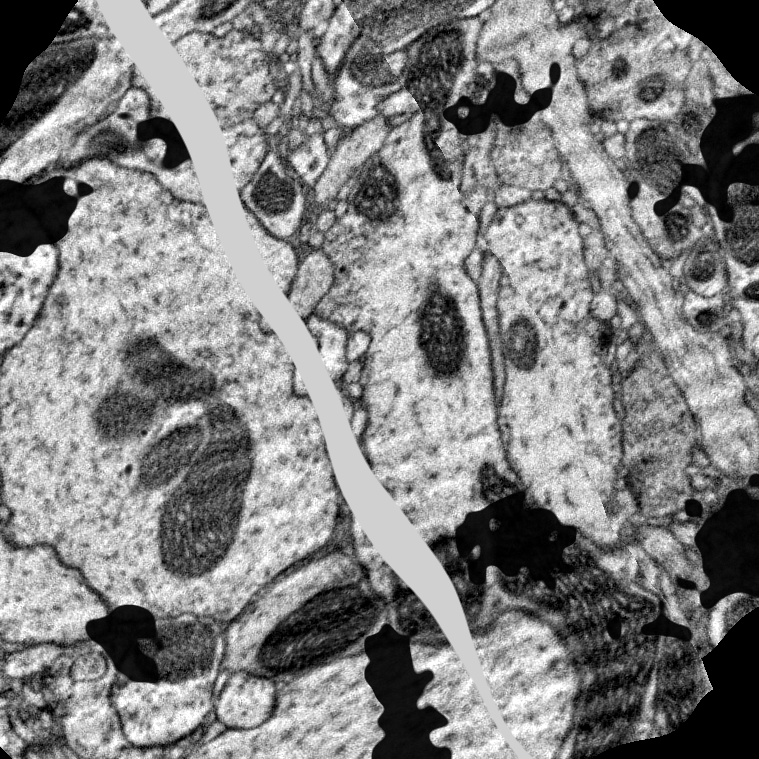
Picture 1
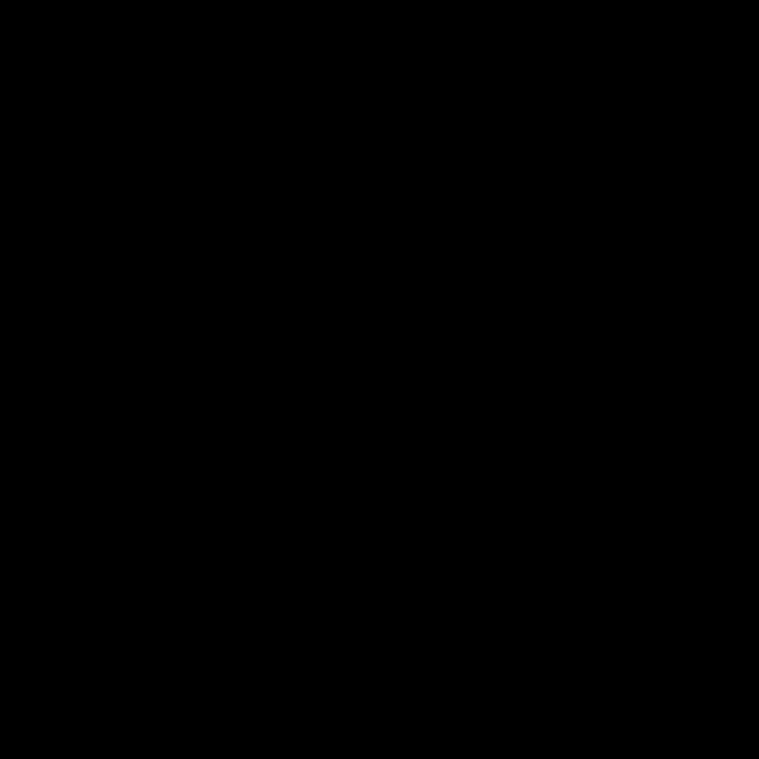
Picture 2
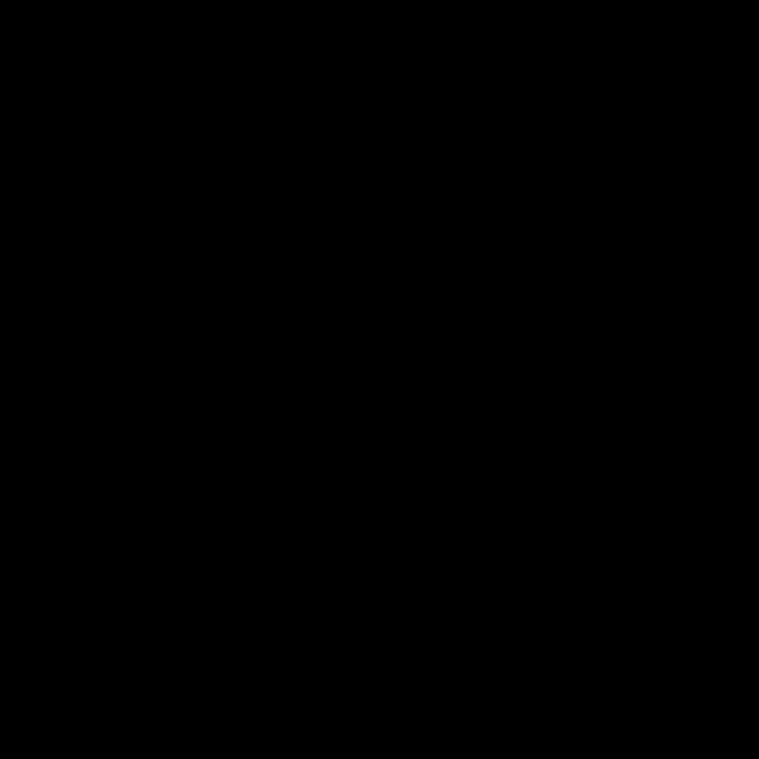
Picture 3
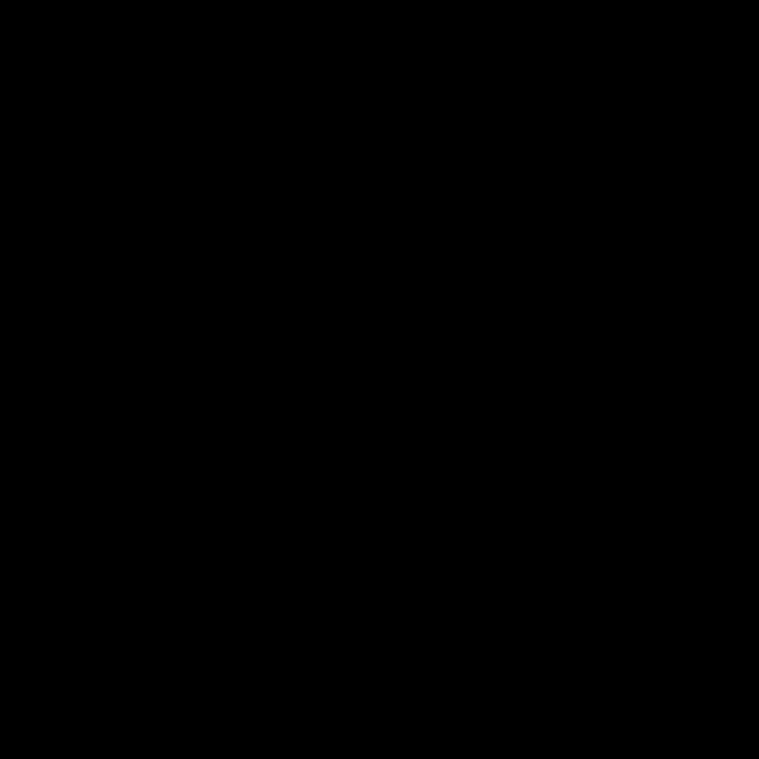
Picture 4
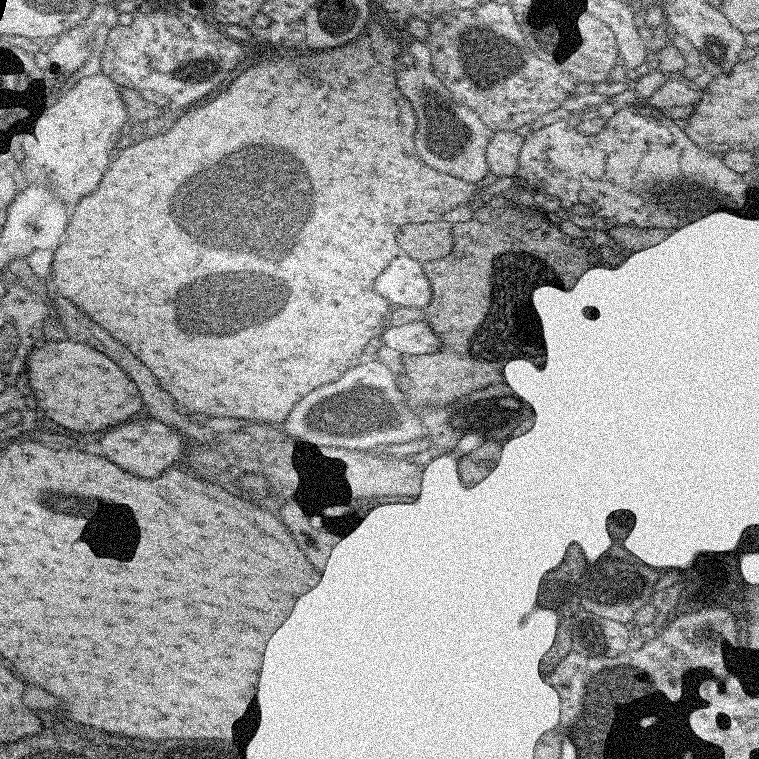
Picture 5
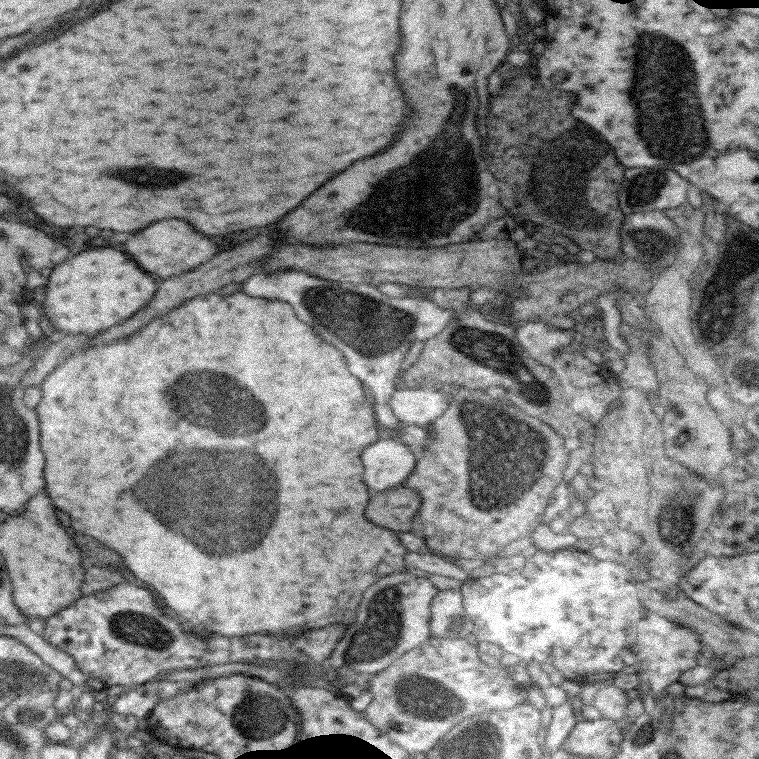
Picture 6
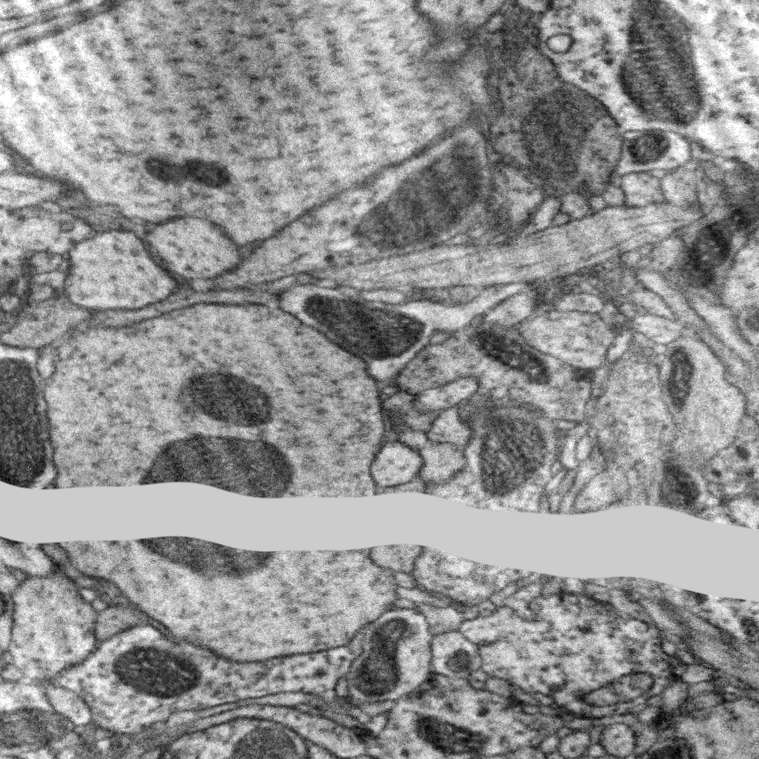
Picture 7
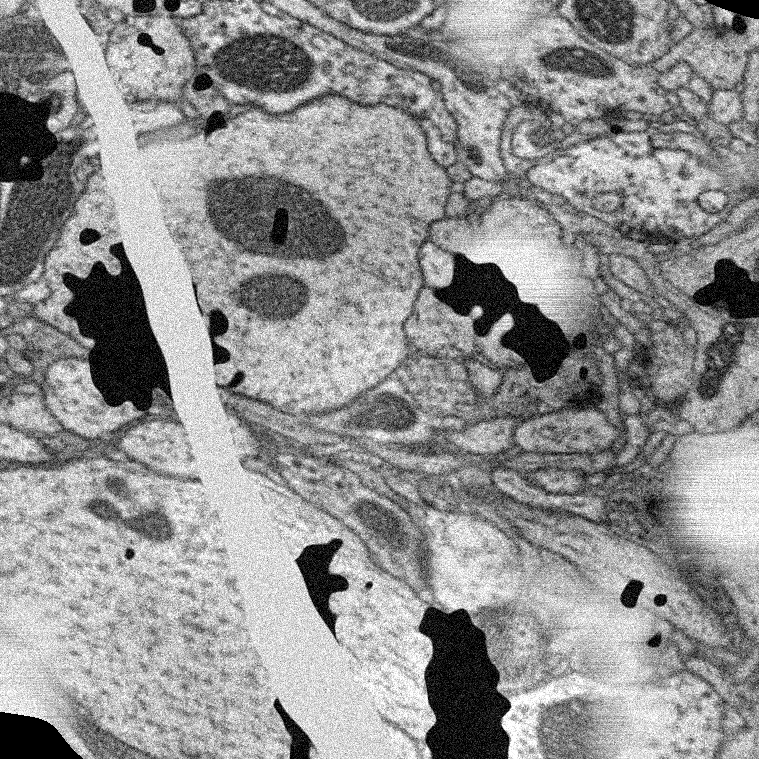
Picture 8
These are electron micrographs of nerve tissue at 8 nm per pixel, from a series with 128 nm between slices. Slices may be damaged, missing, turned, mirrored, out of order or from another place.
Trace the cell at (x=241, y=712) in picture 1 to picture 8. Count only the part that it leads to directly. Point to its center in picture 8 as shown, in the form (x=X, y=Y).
(x=163, y=446)

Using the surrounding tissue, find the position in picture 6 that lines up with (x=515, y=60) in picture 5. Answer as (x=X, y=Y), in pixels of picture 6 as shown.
(x=443, y=702)

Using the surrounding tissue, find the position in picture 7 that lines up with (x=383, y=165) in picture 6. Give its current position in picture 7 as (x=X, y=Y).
(x=388, y=166)

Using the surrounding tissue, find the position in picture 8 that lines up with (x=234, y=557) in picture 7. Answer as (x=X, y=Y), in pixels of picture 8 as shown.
(x=298, y=187)

